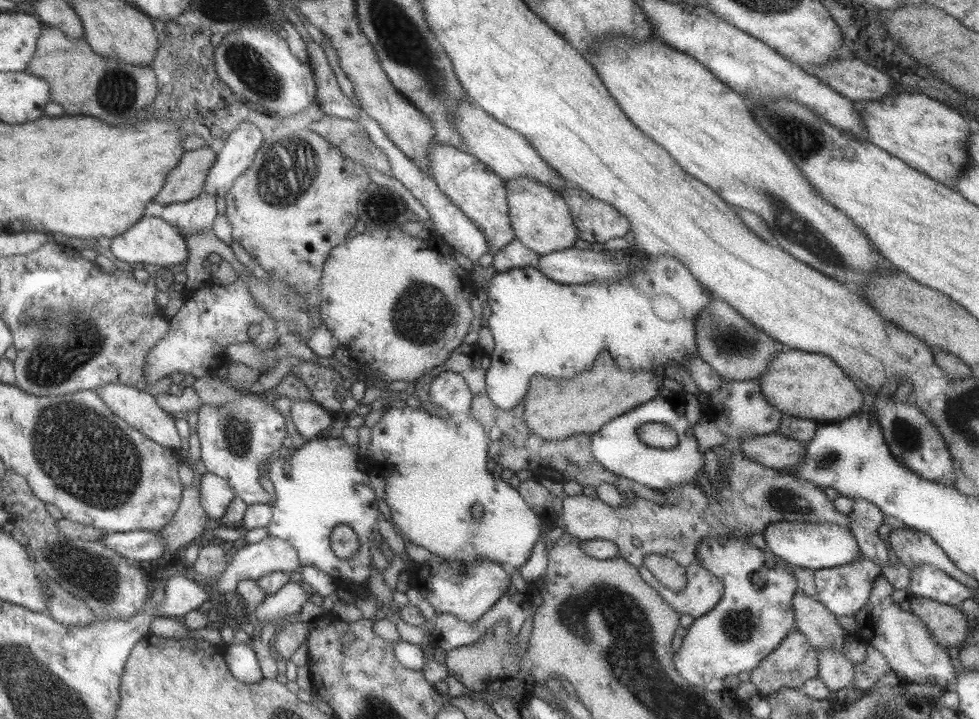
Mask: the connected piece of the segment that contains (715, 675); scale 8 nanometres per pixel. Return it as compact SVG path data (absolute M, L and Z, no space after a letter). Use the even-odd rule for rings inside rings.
M707 538L701 540L695 548L695 559L709 574L721 579L723 583L721 598L712 610L693 620L686 628L681 646L673 653L675 671L691 686L705 691L717 692L722 689L722 680L727 675L751 672L785 638L786 633L794 629L792 608L793 592L797 589L791 565L775 557L771 551L761 551L747 542L737 539ZM767 558L773 558L775 564L769 568Z

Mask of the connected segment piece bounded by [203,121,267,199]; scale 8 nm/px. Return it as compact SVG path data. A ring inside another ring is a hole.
M241 121L232 133L229 133L223 146L215 156L215 162L205 176L203 194L217 199L224 196L233 185L237 176L249 168L255 152L261 146L267 134L249 121Z

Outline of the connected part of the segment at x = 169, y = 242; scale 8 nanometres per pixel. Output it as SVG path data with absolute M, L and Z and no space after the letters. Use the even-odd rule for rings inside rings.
M155 216L139 219L125 232L117 234L110 239L108 249L117 260L128 262L130 265L136 262L143 264L155 264L155 266L169 267L174 264L181 264L188 258L188 248L185 235L179 233L177 228Z

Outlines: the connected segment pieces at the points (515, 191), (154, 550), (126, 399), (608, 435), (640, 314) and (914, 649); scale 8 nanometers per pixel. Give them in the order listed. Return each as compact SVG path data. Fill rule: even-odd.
M513 177L504 182L507 192L508 216L514 238L538 255L573 247L577 228L572 224L566 202L562 196L531 177Z
M130 531L105 533L97 540L119 555L133 560L157 560L165 550L165 541L157 533Z
M105 384L95 389L99 399L109 408L113 415L119 416L129 427L135 428L145 437L160 444L164 448L179 450L179 439L174 424L174 419L157 406L151 394L140 392L135 388L123 384Z
M658 394L647 403L633 408L633 411L613 418L590 436L590 442L593 459L616 476L624 476L657 491L671 489L681 483L698 484L697 474L703 465L703 460L702 453L698 450L698 442L692 434L692 426L684 414L677 414L675 406L669 399L661 398ZM647 422L665 424L674 431L678 437L677 446L672 450L665 450L643 444L637 439L636 429Z
M647 255L641 258L643 268L633 268L625 278L617 282L591 282L591 284L559 284L553 282L541 274L535 267L525 266L510 268L505 272L496 272L490 278L489 286L485 289L487 304L490 314L487 318L494 348L487 354L490 360L489 368L485 370L485 385L487 397L491 403L500 410L512 410L523 401L527 393L530 378L533 375L545 375L548 377L563 377L569 379L580 372L589 370L594 363L595 356L601 350L607 350L619 368L623 371L641 369L649 371L661 365L679 363L683 369L687 368L687 353L697 354L695 348L695 317L697 313L709 305L709 299L713 299L708 288L697 282L693 274L671 256ZM651 298L671 298L675 300L675 306L679 308L679 318L673 320L661 320L649 300Z
M879 575L873 580L869 588L869 598L852 616L856 622L855 636L881 652L890 670L903 676L904 682L933 685L941 690L947 684L953 684L957 671L945 648L937 644L917 616L902 610L892 601L892 590L891 584L883 576Z

